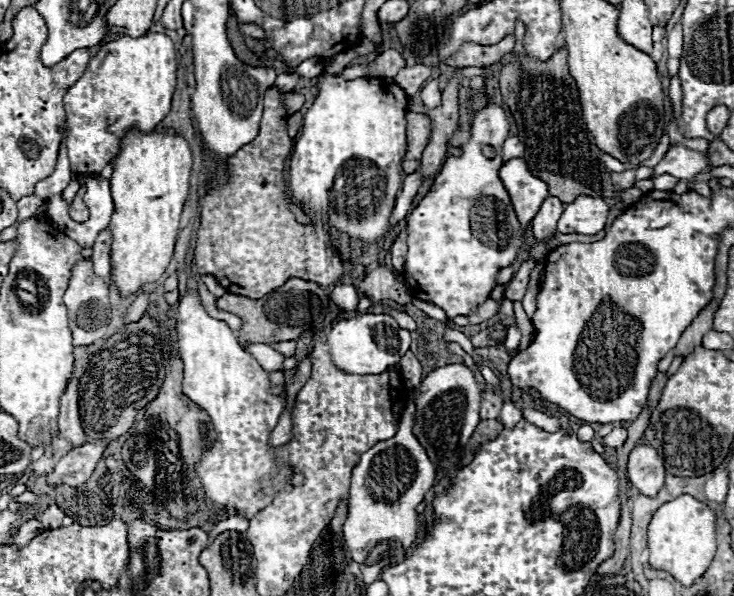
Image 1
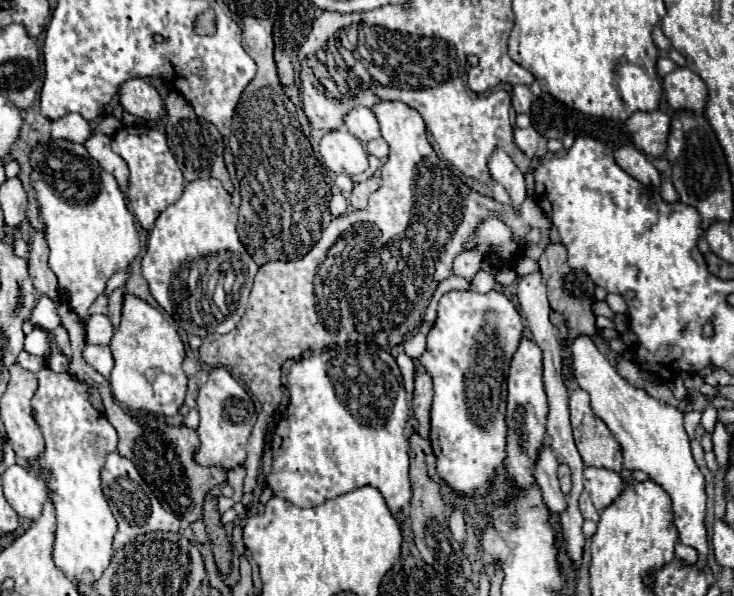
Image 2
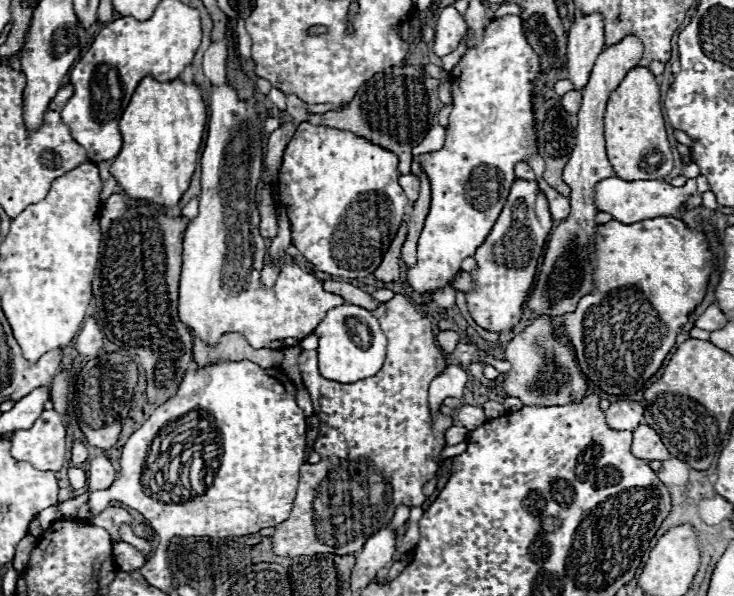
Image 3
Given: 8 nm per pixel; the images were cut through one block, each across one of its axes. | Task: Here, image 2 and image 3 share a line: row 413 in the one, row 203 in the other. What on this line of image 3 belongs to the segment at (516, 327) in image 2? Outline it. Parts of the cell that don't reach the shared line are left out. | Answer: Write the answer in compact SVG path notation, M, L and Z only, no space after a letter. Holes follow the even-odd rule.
M504 16L492 20L486 28L484 40L478 46L466 50L462 60L450 72L454 110L446 126L446 142L442 150L420 154L418 160L430 178L432 204L426 218L426 226L418 240L418 262L406 270L408 284L418 294L432 294L436 288L450 286L454 276L460 272L460 262L474 256L476 248L484 244L492 224L496 224L510 184L516 180L514 166L520 160L528 162L528 134L526 130L534 124L532 100L534 100L534 80L540 74L538 56L532 52L524 38L520 16Z

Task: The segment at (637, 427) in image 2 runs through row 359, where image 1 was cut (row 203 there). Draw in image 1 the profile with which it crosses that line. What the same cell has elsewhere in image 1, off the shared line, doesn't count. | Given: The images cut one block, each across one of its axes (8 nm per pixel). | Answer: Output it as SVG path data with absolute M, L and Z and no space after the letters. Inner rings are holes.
M578 196L566 206L558 220L558 232L562 234L596 234L604 228L608 216L608 204L602 198Z

